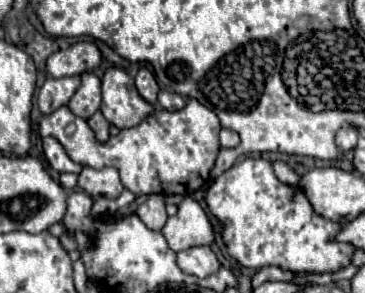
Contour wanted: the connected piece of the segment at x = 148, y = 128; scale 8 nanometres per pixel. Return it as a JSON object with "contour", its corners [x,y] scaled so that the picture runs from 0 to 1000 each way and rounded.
{"contour":[[[521,334],[510,362],[482,382],[427,369],[427,382],[384,430],[329,444],[290,485],[268,485],[236,410],[192,389],[186,362],[170,362],[110,410],[110,464],[153,471],[203,553],[247,573],[312,567],[329,587],[334,635],[356,655],[449,669],[521,669],[575,608],[575,580],[603,519],[603,437],[597,396],[532,334]]]}

